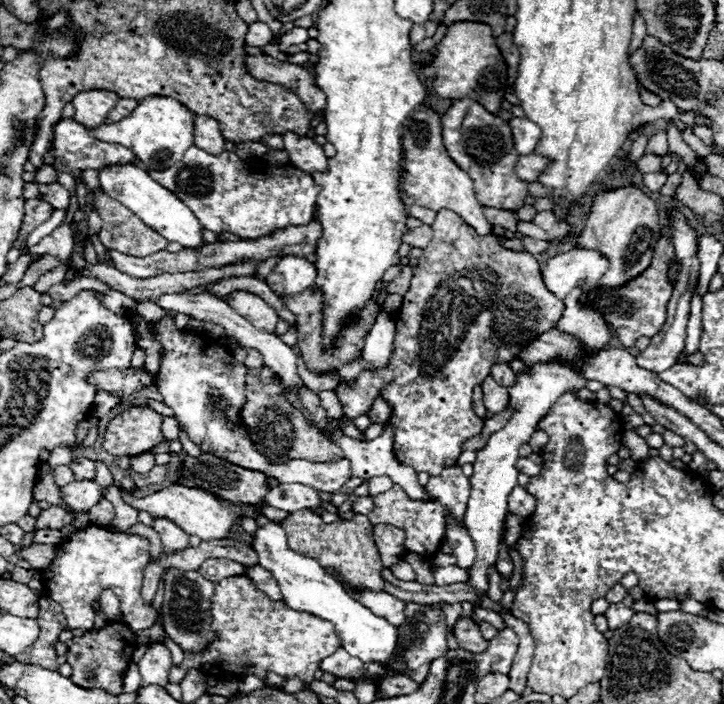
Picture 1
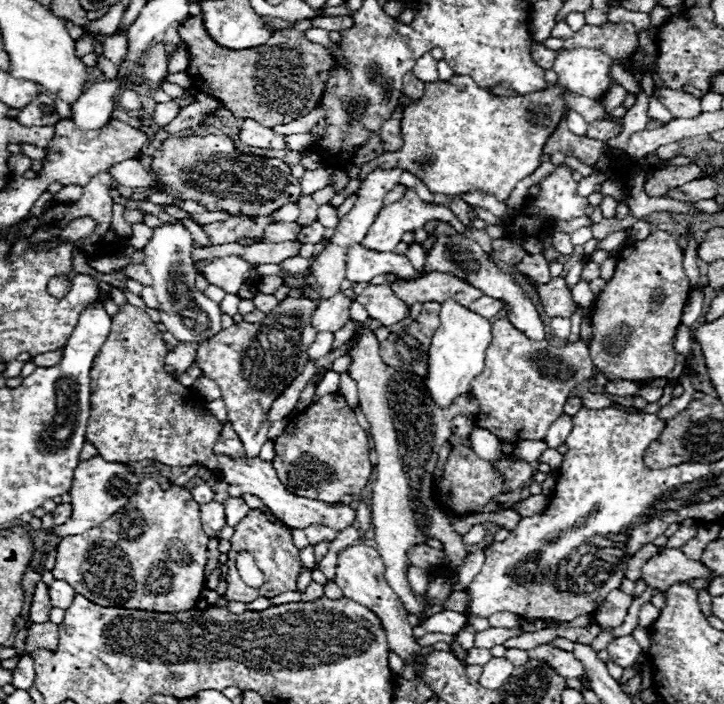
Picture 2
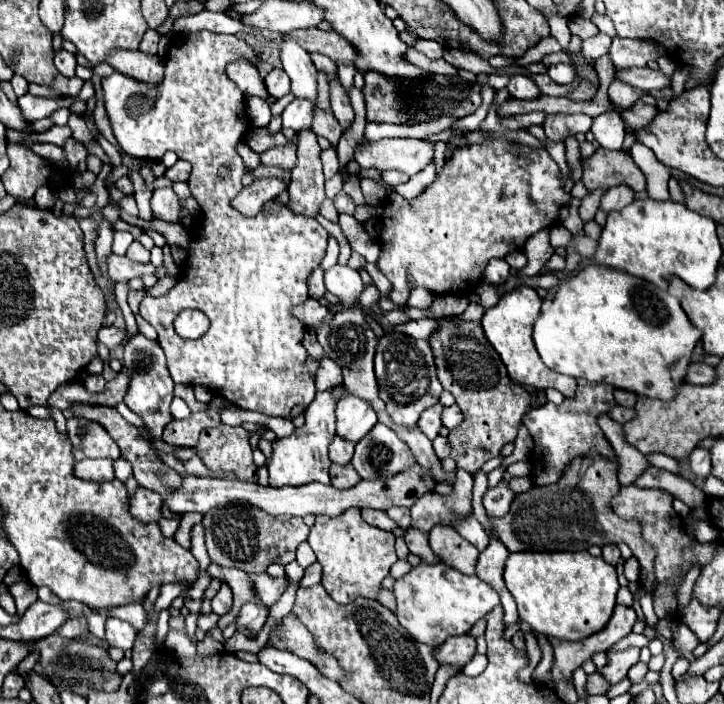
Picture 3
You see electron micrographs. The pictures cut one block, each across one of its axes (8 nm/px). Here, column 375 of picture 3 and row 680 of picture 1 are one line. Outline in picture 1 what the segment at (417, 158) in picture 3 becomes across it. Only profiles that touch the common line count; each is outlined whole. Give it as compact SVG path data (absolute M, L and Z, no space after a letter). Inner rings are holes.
M164 644L148 646L146 654L138 662L138 670L140 670L140 676L142 676L142 686L148 686L148 684L166 686L170 666L172 666L170 650Z

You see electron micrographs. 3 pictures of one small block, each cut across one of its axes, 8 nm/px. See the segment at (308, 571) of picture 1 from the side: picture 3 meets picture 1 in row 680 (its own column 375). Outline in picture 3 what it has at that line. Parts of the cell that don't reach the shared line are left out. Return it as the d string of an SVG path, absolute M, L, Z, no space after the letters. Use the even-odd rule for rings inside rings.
M354 394L338 400L336 420L338 420L336 434L350 442L360 442L378 422L374 408Z

